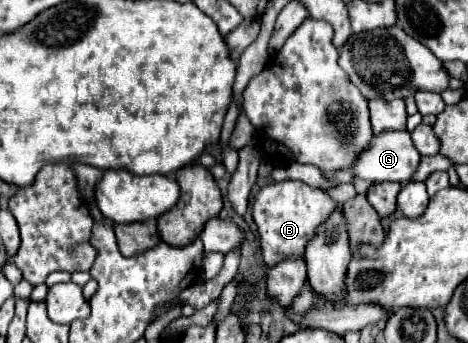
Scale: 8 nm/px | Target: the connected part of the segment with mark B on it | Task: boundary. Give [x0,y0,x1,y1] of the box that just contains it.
[252,180,340,268]

